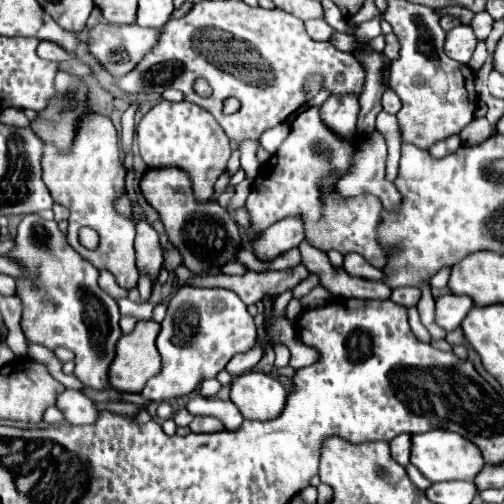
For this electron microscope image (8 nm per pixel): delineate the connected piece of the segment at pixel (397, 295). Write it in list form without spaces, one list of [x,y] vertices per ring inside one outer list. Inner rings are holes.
[[[396,287],[396,289],[392,289],[390,299],[396,301],[398,305],[412,307],[420,301],[420,289],[418,287]]]

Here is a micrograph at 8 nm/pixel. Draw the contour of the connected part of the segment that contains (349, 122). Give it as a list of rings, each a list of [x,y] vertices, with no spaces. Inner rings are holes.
[[[332,95],[320,109],[324,123],[344,139],[356,135],[356,117],[360,111],[358,95]]]

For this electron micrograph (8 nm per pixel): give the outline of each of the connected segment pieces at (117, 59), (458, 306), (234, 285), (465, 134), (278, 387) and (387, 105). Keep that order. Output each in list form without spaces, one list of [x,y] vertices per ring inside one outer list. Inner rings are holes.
[[[98,23],[92,29],[88,29],[88,51],[102,63],[102,67],[114,75],[126,75],[136,67],[136,63],[156,45],[158,31],[156,29],[144,29],[136,23],[132,25],[112,25],[112,23]]]
[[[442,295],[436,299],[436,323],[446,331],[460,327],[462,319],[474,307],[474,301],[466,295]]]
[[[298,265],[286,271],[268,271],[268,273],[254,273],[246,271],[244,275],[192,275],[186,285],[190,287],[226,287],[236,291],[246,305],[258,303],[262,299],[278,297],[284,291],[296,287],[304,277],[308,277],[308,269]]]
[[[474,117],[460,133],[462,145],[464,147],[479,145],[494,135],[496,131],[496,127],[491,125],[485,117]]]
[[[248,371],[232,379],[230,401],[240,409],[244,419],[268,421],[282,413],[288,391],[272,375]]]
[[[390,87],[386,89],[386,93],[382,97],[382,107],[386,113],[398,113],[400,111],[400,99],[398,99],[394,89],[390,89]]]

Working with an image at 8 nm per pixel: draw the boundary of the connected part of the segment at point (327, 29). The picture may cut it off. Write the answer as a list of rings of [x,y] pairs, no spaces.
[[[310,19],[304,21],[304,25],[306,25],[306,33],[316,41],[330,41],[330,37],[336,33],[324,19]]]

